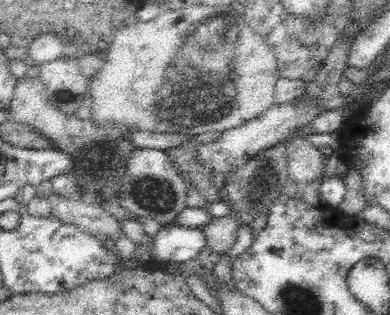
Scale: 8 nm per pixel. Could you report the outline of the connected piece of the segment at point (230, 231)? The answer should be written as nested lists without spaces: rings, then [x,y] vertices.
[[[233,215],[213,218],[207,225],[200,227],[204,234],[205,245],[216,253],[224,254],[236,243],[239,226]]]

